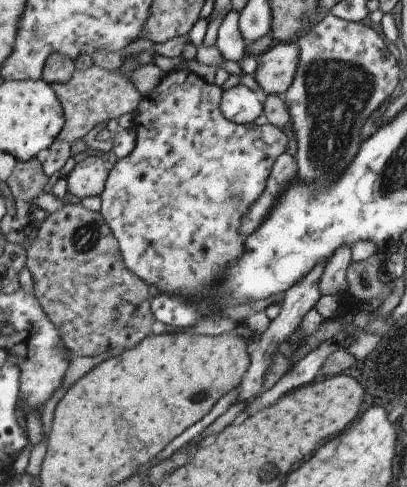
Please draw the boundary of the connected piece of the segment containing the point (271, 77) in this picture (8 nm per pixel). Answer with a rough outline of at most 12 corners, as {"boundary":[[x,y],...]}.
{"boundary":[[294,40],[274,42],[257,56],[252,78],[281,96],[294,77]]}

